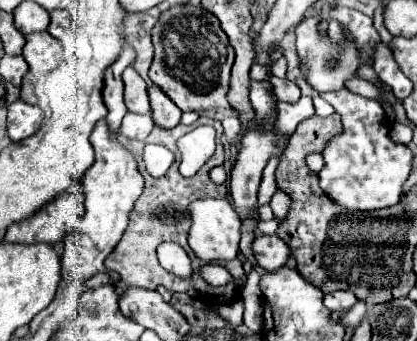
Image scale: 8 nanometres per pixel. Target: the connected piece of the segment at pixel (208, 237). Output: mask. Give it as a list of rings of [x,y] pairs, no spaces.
[[[199,199],[189,205],[191,227],[189,227],[189,247],[201,261],[231,261],[239,255],[239,225],[241,219],[235,213],[231,201],[223,199]]]

